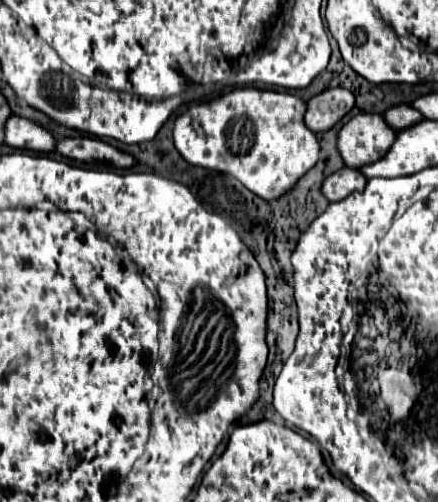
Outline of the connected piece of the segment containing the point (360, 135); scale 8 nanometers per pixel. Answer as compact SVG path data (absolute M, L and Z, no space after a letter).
M356 115L338 133L340 155L348 167L356 167L356 169L384 157L394 141L396 141L396 133L386 125L382 115Z

